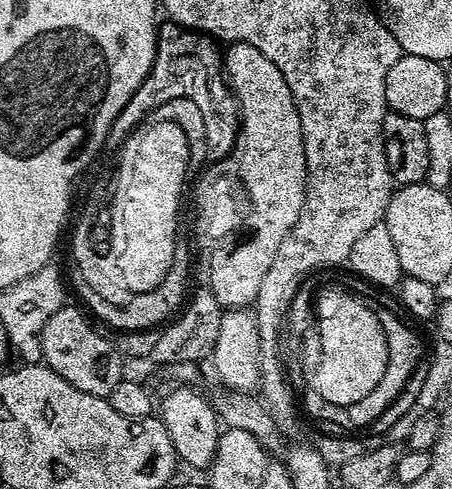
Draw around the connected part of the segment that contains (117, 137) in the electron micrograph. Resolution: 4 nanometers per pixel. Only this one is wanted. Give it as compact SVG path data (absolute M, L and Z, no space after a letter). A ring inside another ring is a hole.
M168 19L156 30L156 54L154 63L146 75L146 79L134 91L134 95L122 107L118 119L108 132L107 148L113 151L119 150L124 144L124 140L132 134L132 130L145 124L149 120L148 112L159 110L160 106L170 99L185 97L194 99L198 103L198 108L202 110L202 119L206 123L206 139L208 140L208 161L221 161L236 142L237 122L228 117L219 117L216 114L216 105L212 102L212 73L211 69L218 65L217 42L213 38L197 33L194 29L186 29L183 25L176 24Z

